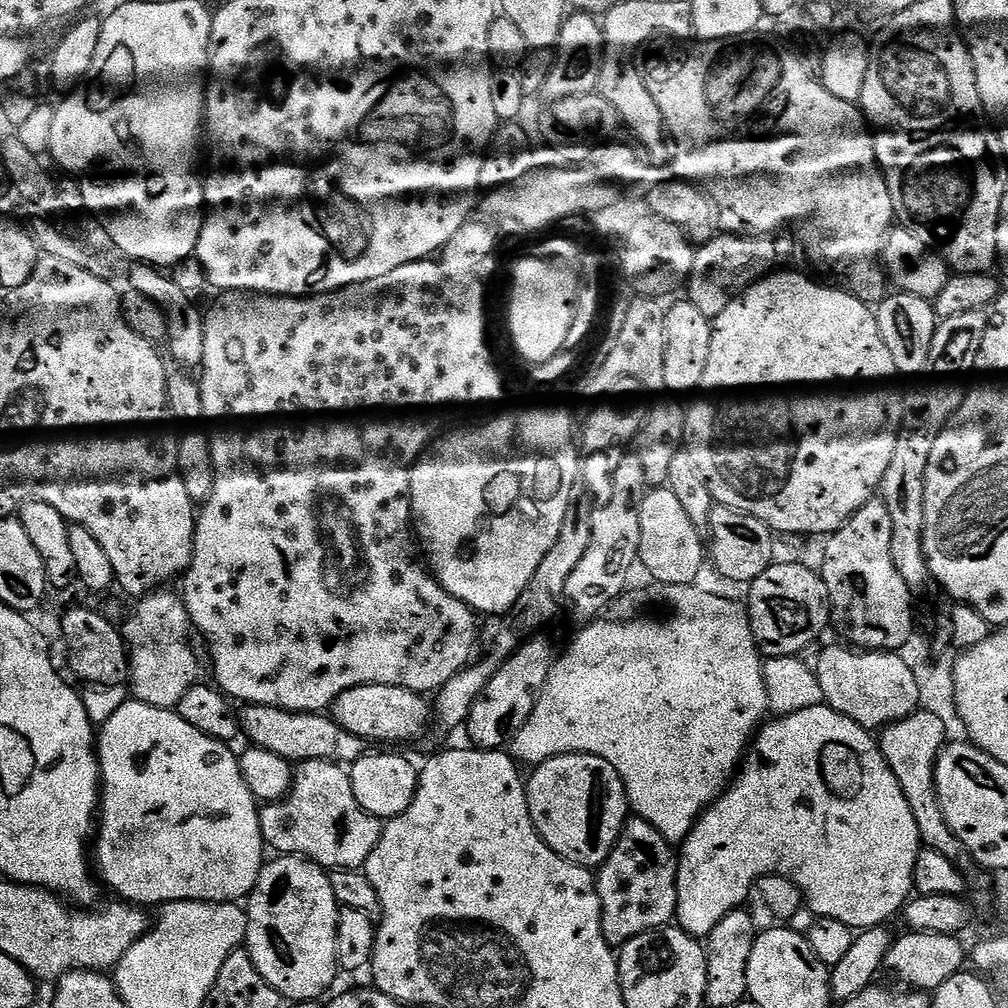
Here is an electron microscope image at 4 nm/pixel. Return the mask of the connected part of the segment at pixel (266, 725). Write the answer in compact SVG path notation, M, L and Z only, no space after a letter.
M250 704L242 712L242 732L249 736L251 743L257 748L265 748L289 762L303 762L306 760L330 760L341 766L351 766L358 757L365 755L366 742L354 734L350 734L340 727L335 720L324 714L315 712L287 712L281 708L271 708L261 704Z

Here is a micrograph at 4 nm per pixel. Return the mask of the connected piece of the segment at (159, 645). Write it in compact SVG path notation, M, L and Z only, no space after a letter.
M157 590L135 601L136 609L122 624L122 635L128 645L130 692L143 704L155 708L179 709L186 690L201 679L200 656L192 641L194 629L183 599L172 590Z

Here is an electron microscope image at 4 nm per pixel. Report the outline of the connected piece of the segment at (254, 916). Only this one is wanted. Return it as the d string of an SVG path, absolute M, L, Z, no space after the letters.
M283 854L272 859L261 868L252 895L246 900L246 951L251 956L258 974L262 974L262 978L266 978L266 982L270 982L270 986L274 986L274 990L278 990L285 1001L320 1000L323 992L335 982L336 972L338 973L340 968L338 918L341 907L334 898L334 886L330 886L328 872L313 860Z

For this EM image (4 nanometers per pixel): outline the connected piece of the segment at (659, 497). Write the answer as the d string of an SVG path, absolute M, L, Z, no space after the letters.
M653 487L645 495L640 507L640 525L642 538L638 560L641 565L644 563L645 570L656 579L655 583L695 585L704 564L706 568L706 544L700 541L701 529L690 522L682 502L674 498L668 487Z

